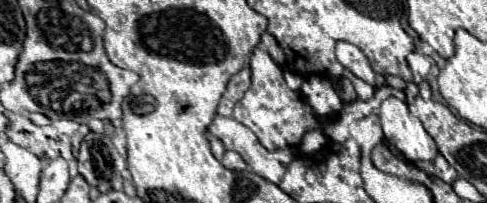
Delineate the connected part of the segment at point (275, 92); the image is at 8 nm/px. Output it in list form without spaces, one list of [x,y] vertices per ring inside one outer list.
[[[254,48],[250,56],[252,70],[252,86],[244,94],[244,98],[234,106],[234,118],[248,126],[260,140],[266,150],[272,148],[294,148],[302,142],[302,136],[310,130],[328,126],[326,118],[316,118],[310,104],[296,90],[290,90],[284,82],[282,68],[270,58],[268,52]]]

